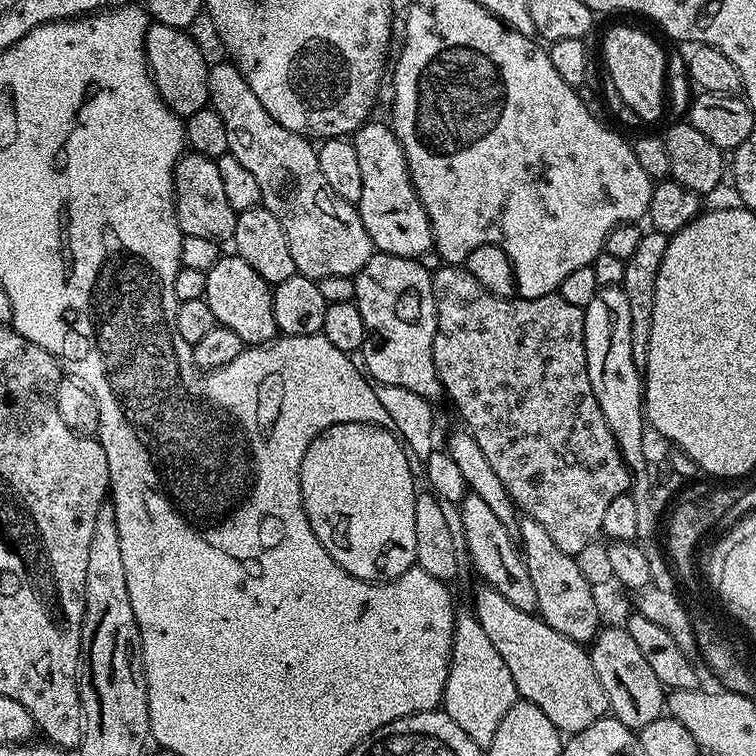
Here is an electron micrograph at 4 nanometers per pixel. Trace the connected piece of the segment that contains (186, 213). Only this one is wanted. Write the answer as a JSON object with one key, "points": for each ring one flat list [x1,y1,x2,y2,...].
{"points":[[191,150,185,151,176,164,174,190,178,226,185,236,210,238,217,242,231,241,238,213,233,210,226,198,222,174,218,174,216,161]]}

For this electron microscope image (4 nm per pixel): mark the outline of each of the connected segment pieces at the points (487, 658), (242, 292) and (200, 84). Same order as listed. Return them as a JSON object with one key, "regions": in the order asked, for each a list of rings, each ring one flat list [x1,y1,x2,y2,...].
{"regions":[[[457,611,456,641,452,643,452,658,448,667,446,690,442,701,442,711,462,730,479,748,488,749,498,734,498,722,506,718,506,710,516,704,518,697,514,678,510,678,510,669,502,662,502,654,494,650,494,642,482,630,480,620,473,611]],[[235,254,221,255,220,261,210,269,206,278,204,301,214,310,214,318,221,328,234,330,245,346,267,344,277,339,274,322,272,288,242,258]],[[152,22,148,25,148,33,144,43,146,58,148,59,148,71,152,74,154,86,158,90,162,102,166,102,166,106,170,106,170,110,174,110,174,114,181,118,187,118,190,114,198,114,198,110,209,107,210,104,208,99,210,60,204,57,203,50,196,45,196,40,191,36,192,34,191,31,183,28]]]}

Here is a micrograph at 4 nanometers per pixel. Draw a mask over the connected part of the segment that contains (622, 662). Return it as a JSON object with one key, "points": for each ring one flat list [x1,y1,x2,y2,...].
{"points":[[601,627,595,640,590,644,590,655,594,674,598,674,598,682,602,682,602,690,606,690,606,698,611,715,621,720,628,728,639,730,650,726,666,712,666,689,664,683,654,674,654,670,646,662,646,657,638,651,634,638,630,638,627,627]]}

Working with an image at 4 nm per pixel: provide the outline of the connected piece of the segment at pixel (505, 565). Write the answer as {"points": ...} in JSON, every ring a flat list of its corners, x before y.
{"points":[[469,492,460,501,458,511,460,511,458,528,469,550,471,567,476,567,484,579,481,581,487,587,498,590,498,594,502,594,506,602,518,606,518,610,535,613,538,594,534,594,534,581,530,579,530,570,526,566,521,549,514,543,513,533,508,532,506,526,502,526,502,522,498,522,498,517,491,512,489,504,473,492]]}

